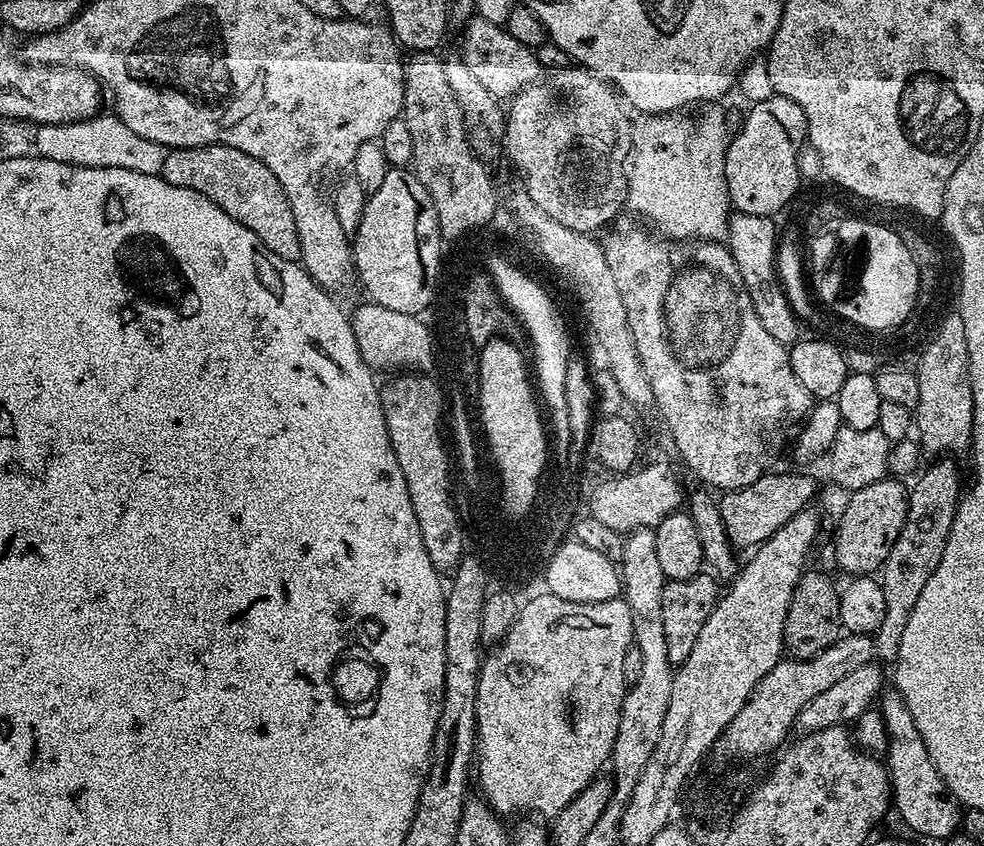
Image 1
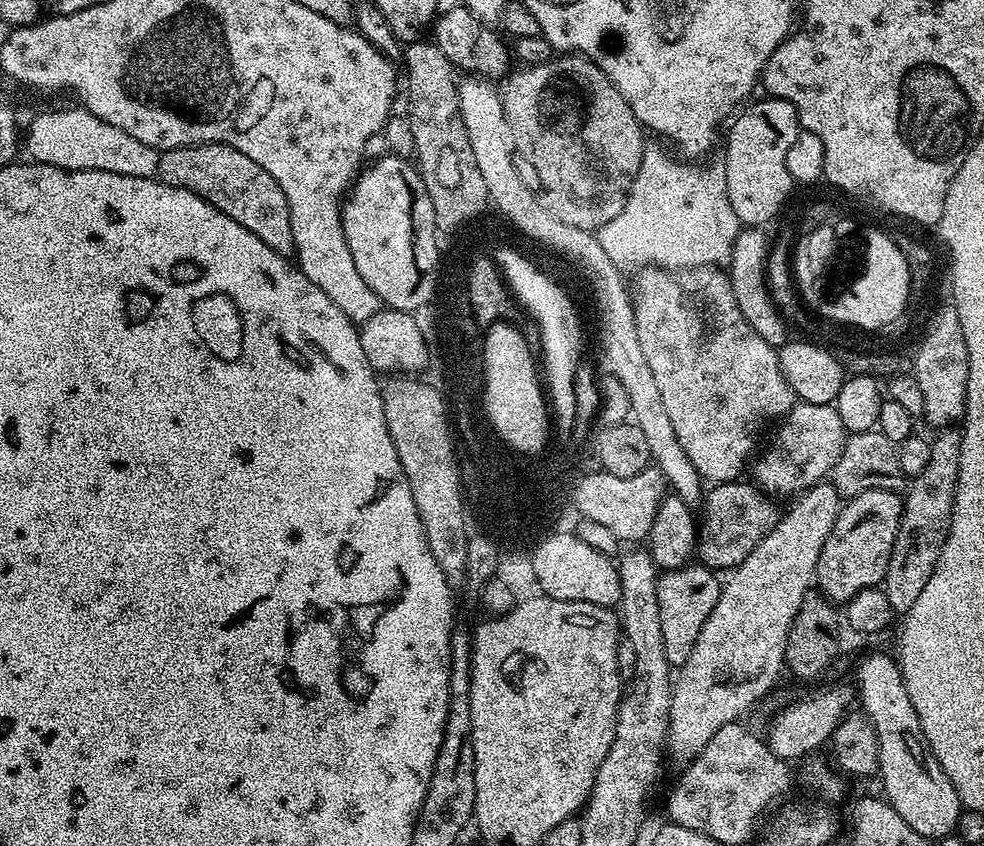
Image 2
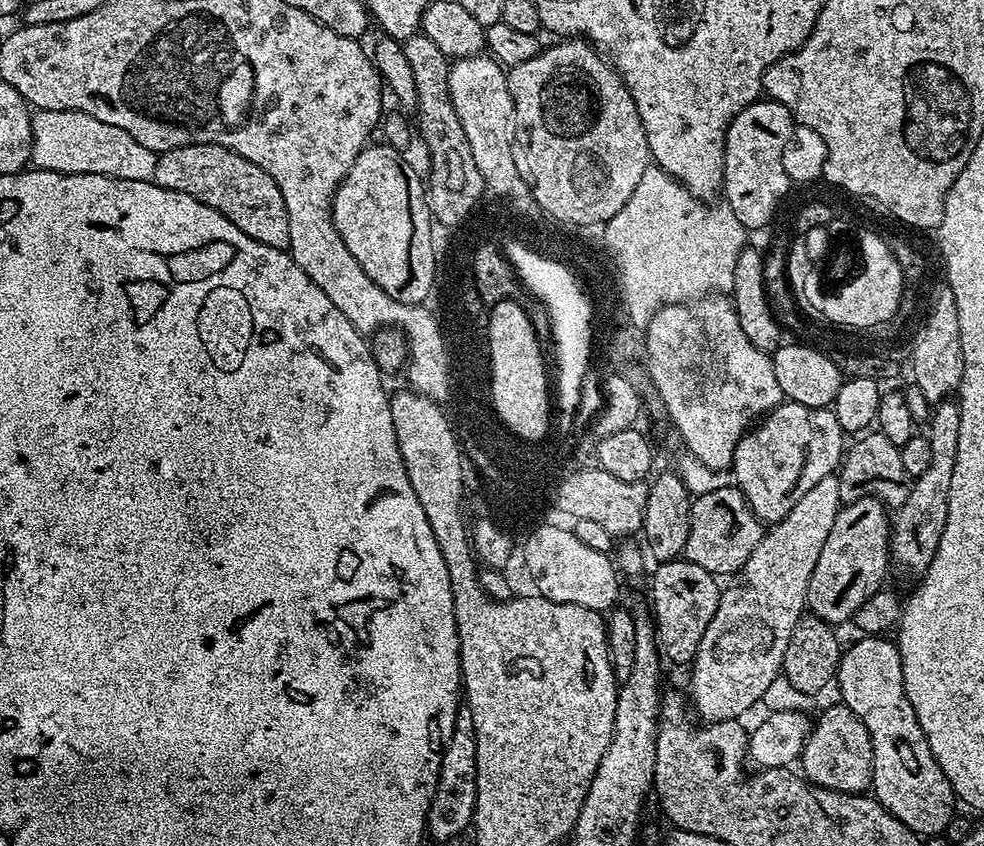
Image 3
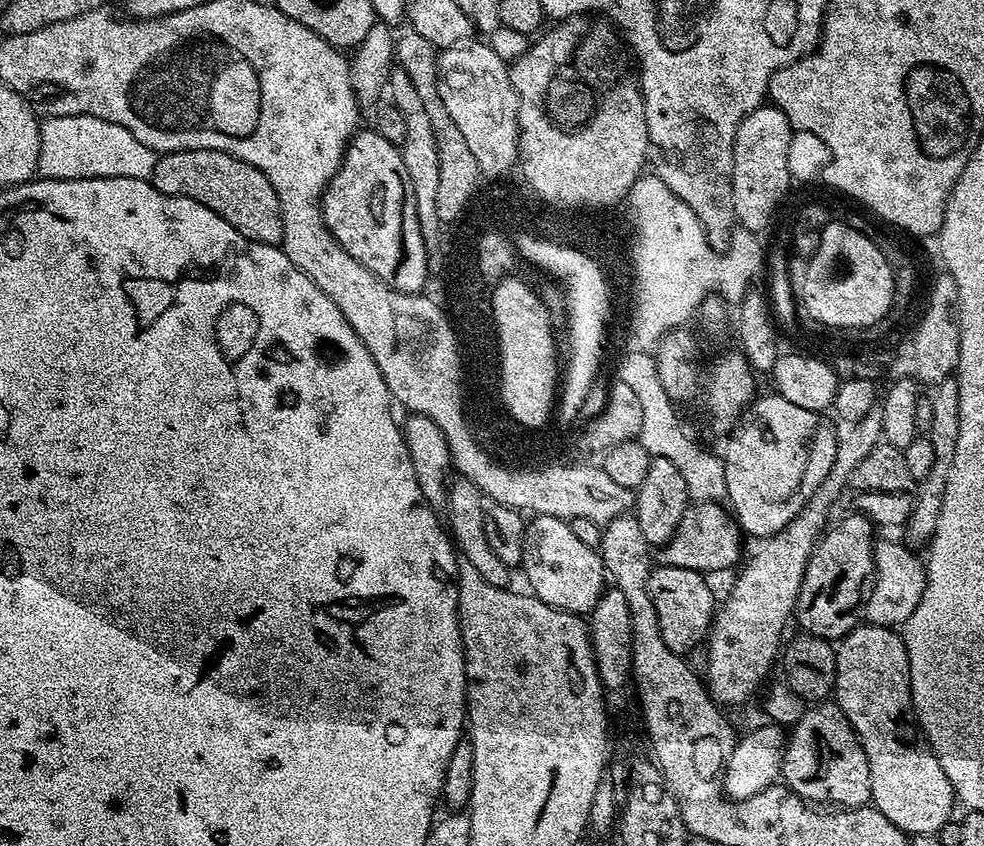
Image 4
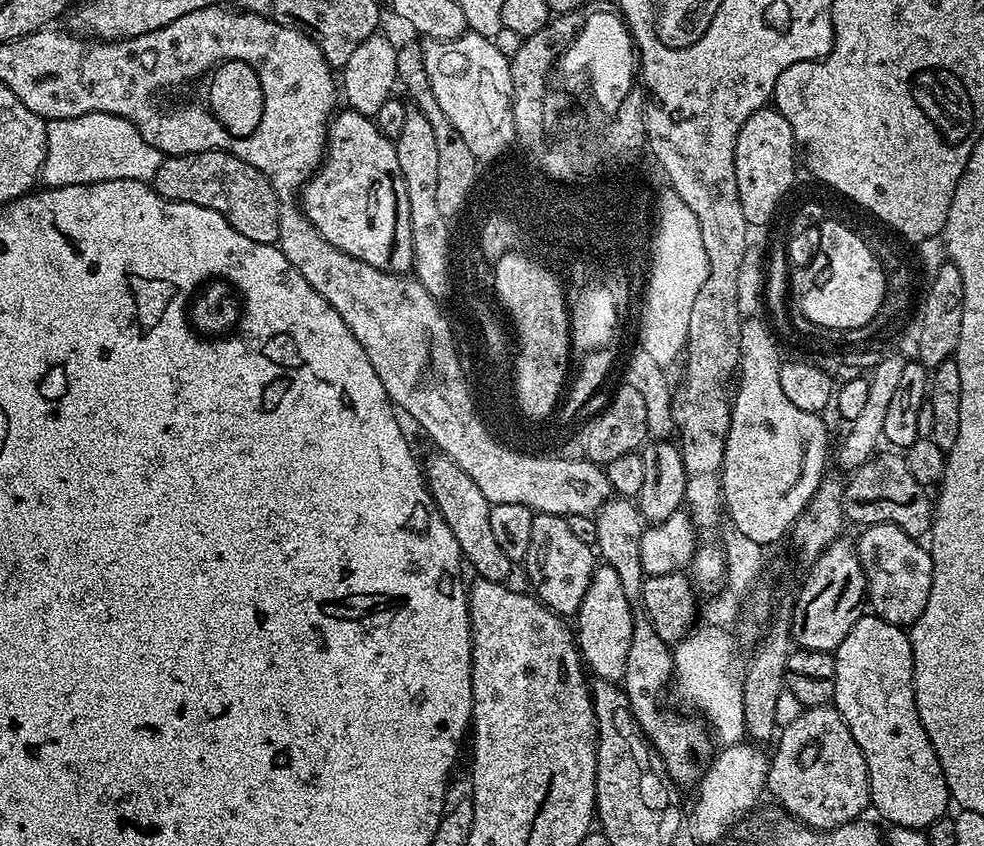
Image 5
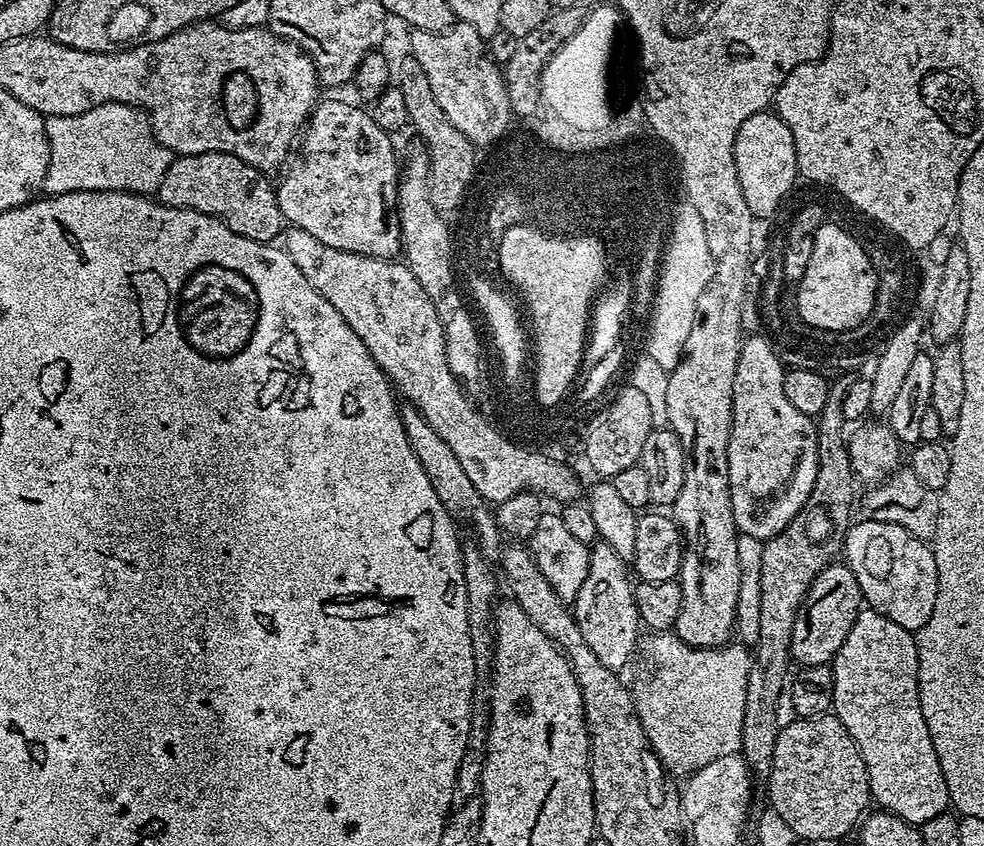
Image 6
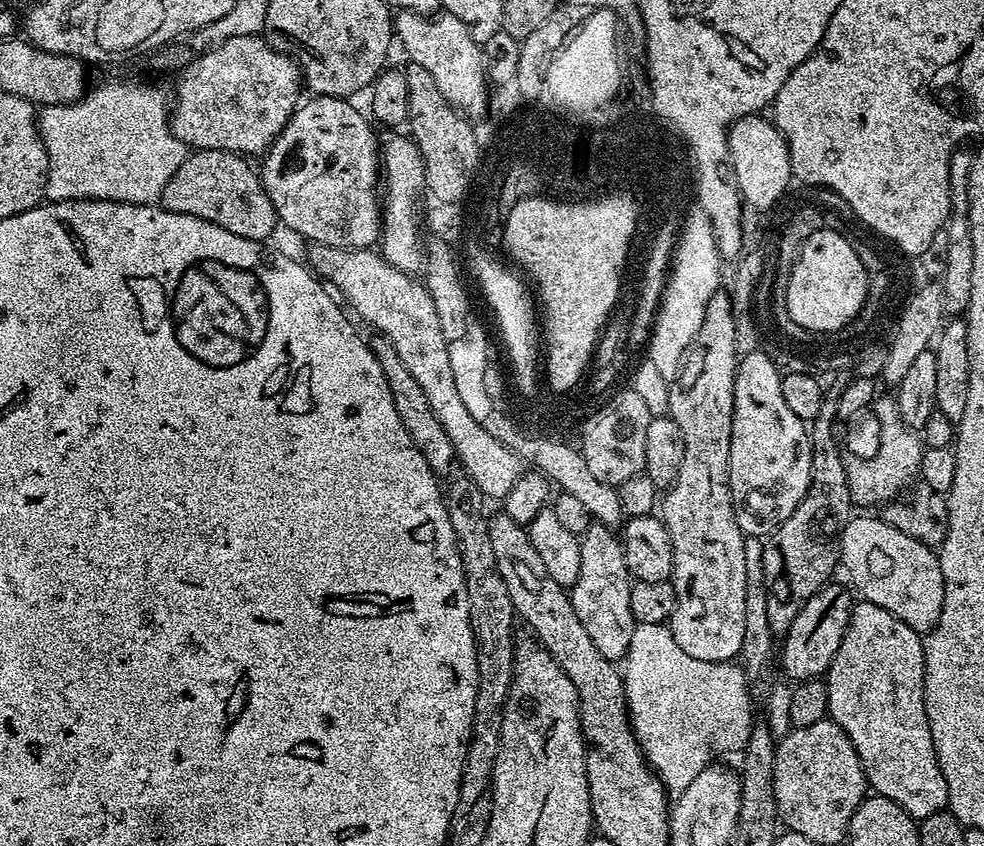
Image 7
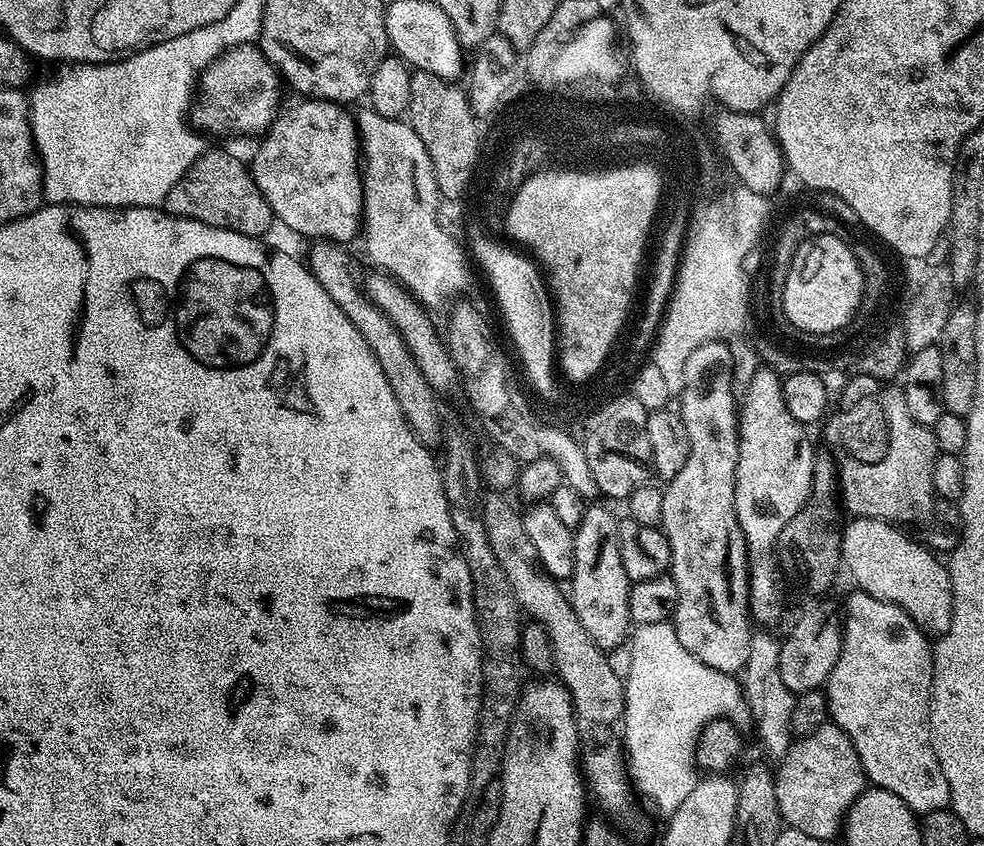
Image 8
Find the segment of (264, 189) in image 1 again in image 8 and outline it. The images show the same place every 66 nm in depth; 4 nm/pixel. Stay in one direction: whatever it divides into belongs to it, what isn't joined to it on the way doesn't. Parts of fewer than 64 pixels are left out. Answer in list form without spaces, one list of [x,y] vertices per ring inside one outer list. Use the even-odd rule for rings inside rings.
[[[204,151],[192,165],[170,186],[162,205],[163,211],[187,220],[197,220],[206,226],[218,226],[222,230],[234,230],[238,234],[263,237],[263,232],[274,217],[266,198],[258,190],[249,165],[228,152]]]

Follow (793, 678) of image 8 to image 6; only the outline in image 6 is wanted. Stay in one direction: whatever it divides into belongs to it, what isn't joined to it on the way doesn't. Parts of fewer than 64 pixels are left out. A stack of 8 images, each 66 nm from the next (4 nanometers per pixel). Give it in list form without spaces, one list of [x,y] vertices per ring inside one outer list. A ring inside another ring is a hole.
[[[831,562],[825,566],[805,594],[804,603],[794,622],[793,638],[789,646],[791,659],[800,666],[831,665],[836,651],[842,646],[842,642],[846,642],[846,634],[850,634],[852,619],[861,608],[858,578],[854,578],[848,565]]]

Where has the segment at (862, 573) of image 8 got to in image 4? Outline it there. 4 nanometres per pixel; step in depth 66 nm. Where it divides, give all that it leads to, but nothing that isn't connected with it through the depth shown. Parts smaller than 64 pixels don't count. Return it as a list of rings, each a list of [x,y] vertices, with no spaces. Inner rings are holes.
[[[907,543],[875,545],[876,571],[862,608],[863,619],[869,624],[877,624],[883,628],[896,628],[914,614],[918,602],[922,602],[922,590],[926,590],[928,570],[923,559],[915,556]]]

